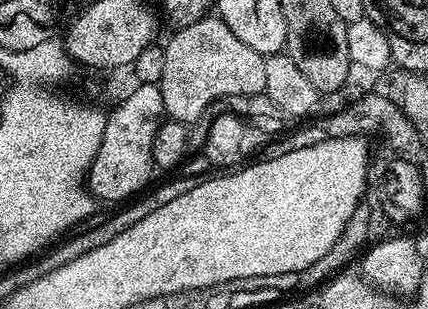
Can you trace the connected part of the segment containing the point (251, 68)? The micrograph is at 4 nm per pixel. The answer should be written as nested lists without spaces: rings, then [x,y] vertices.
[[[206,17],[195,25],[174,30],[164,44],[163,77],[159,84],[163,93],[165,115],[174,123],[193,122],[212,105],[229,95],[260,95],[265,90],[265,56],[251,45],[243,45],[220,17]]]

